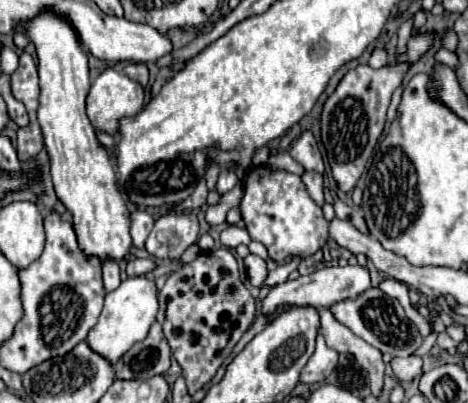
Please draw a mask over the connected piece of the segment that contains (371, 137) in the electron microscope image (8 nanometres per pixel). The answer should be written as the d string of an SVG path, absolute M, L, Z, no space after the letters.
M394 63L382 69L372 69L370 65L358 65L356 69L348 71L336 91L328 97L322 111L322 143L328 151L328 161L332 167L332 175L342 191L352 191L354 183L360 179L366 161L370 159L378 137L384 131L386 123L386 109L390 97L396 87L400 87L404 73L408 71L410 63Z

